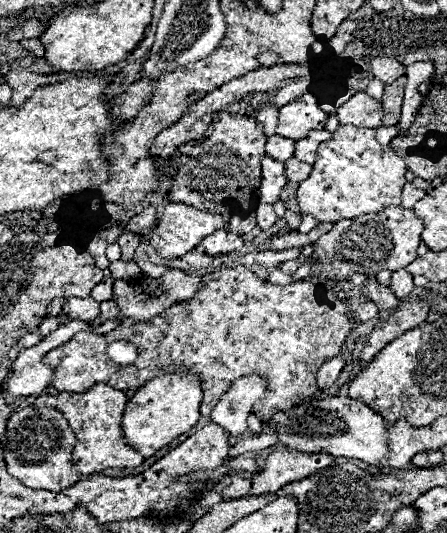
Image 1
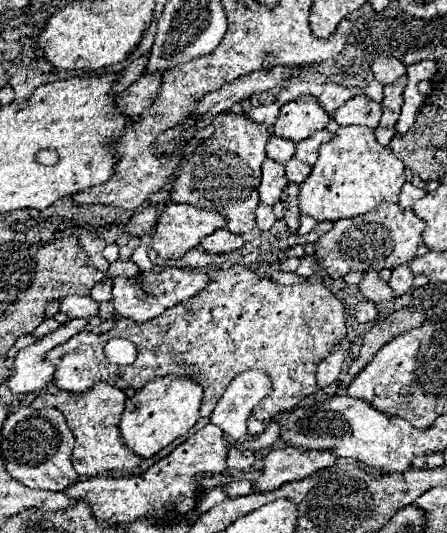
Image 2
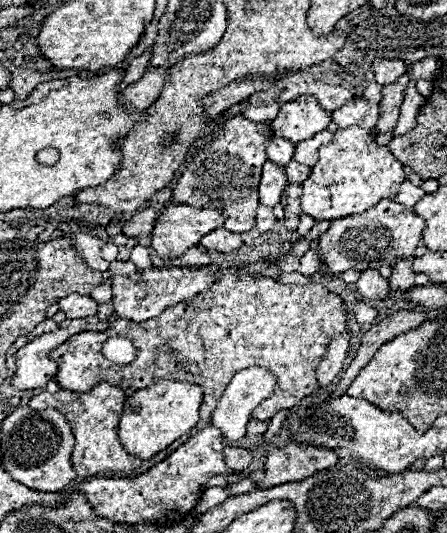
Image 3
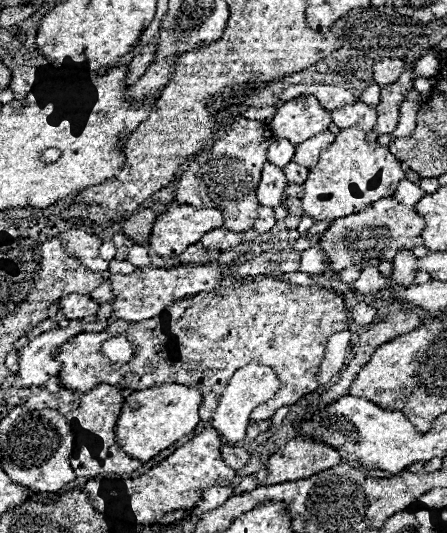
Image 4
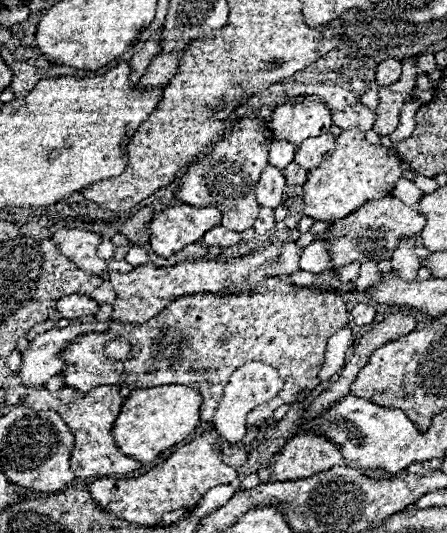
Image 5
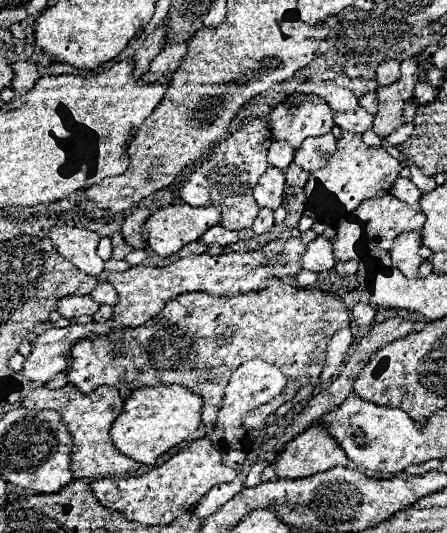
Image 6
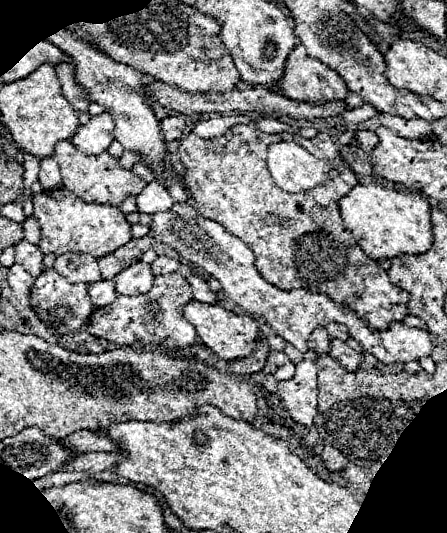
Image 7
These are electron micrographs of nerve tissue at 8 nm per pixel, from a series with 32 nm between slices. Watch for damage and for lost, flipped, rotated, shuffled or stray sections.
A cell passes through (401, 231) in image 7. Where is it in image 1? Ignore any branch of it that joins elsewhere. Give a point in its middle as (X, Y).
(169, 406)

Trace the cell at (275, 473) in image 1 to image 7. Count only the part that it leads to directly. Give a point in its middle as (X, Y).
(308, 78)

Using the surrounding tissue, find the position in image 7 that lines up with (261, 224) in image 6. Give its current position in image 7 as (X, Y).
(167, 264)

